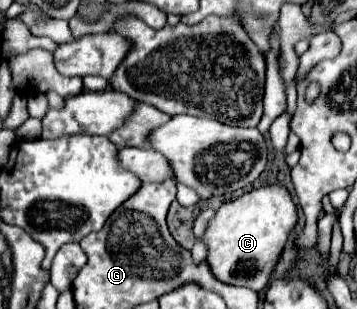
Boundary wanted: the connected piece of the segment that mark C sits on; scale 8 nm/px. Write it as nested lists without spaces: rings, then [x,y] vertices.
[[[273,183],[251,189],[235,201],[223,203],[217,215],[211,219],[207,233],[199,241],[207,243],[207,263],[211,265],[211,271],[219,281],[261,291],[267,287],[269,277],[279,263],[287,237],[297,223],[299,211],[295,201],[291,199],[291,193],[285,185]]]

